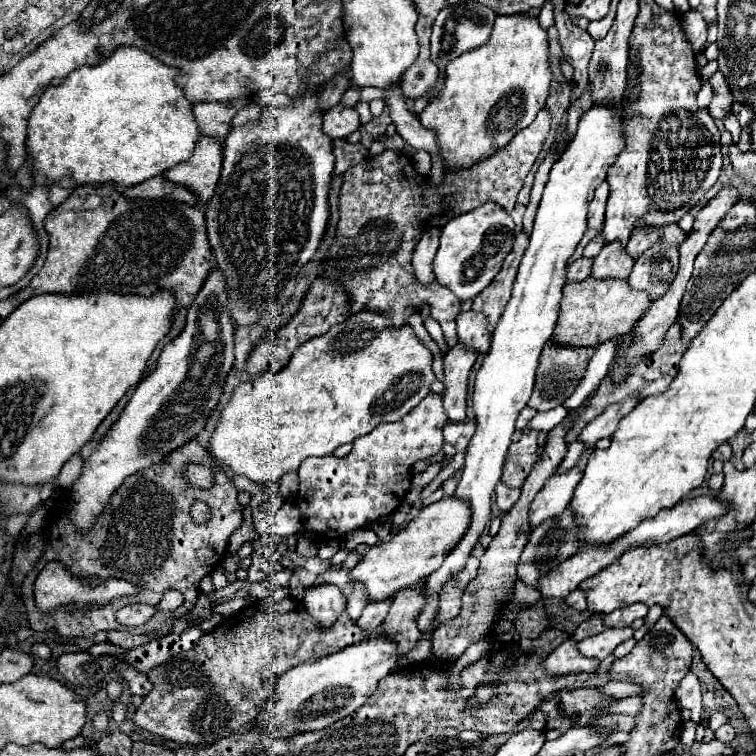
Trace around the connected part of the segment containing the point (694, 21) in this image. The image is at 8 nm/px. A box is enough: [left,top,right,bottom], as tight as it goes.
[683,11,707,53]

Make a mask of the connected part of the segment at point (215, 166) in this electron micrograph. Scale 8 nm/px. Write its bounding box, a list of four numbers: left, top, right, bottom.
[163,137,221,205]

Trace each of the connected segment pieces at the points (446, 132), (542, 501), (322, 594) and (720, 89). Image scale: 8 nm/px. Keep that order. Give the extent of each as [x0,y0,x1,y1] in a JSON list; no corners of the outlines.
[[419,15,551,171],[529,467,581,529],[303,583,345,631],[709,71,733,119]]

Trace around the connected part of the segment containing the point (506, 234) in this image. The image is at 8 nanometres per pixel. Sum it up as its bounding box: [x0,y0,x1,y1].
[433,201,515,301]

